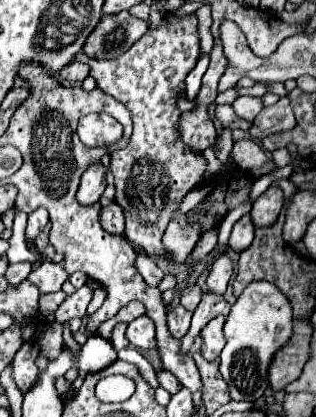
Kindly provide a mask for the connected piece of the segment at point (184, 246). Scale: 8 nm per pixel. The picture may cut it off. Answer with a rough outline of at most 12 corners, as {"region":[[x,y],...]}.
{"region":[[188,214],[168,224],[164,245],[182,263],[200,239]]}

